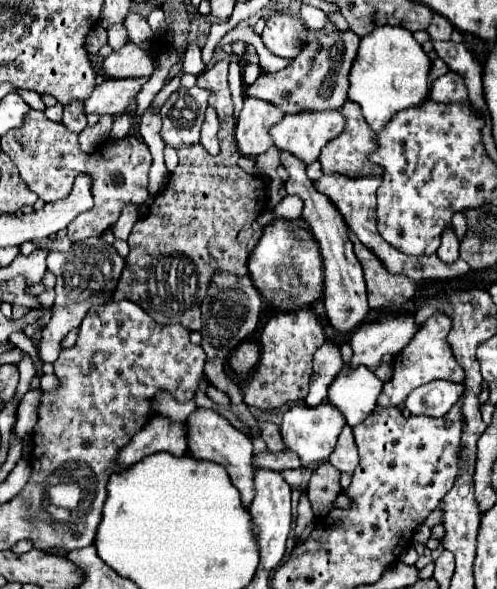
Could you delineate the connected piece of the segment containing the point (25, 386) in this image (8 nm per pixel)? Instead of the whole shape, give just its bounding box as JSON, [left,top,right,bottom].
[16,353,35,397]

